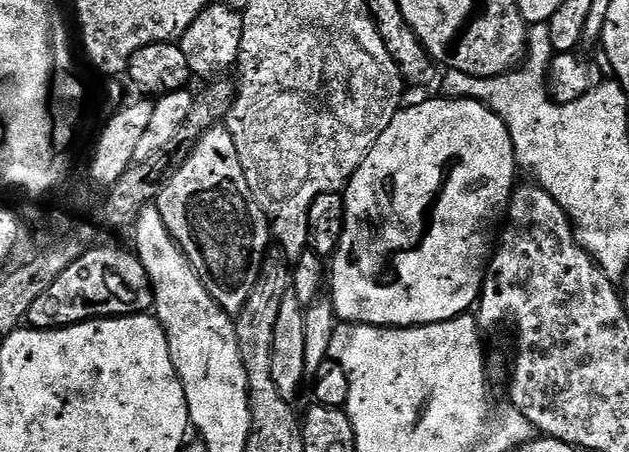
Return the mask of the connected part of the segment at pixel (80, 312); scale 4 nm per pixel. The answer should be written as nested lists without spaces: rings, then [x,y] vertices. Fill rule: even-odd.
[[[88,249],[63,277],[55,279],[35,303],[31,303],[27,325],[30,329],[63,329],[84,321],[106,317],[141,315],[154,308],[153,291],[143,263],[129,249]]]

